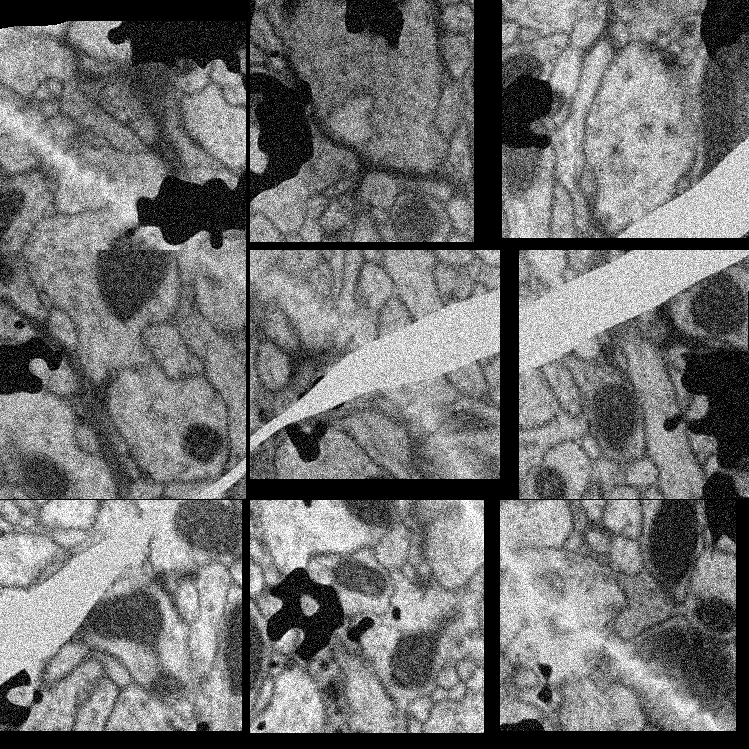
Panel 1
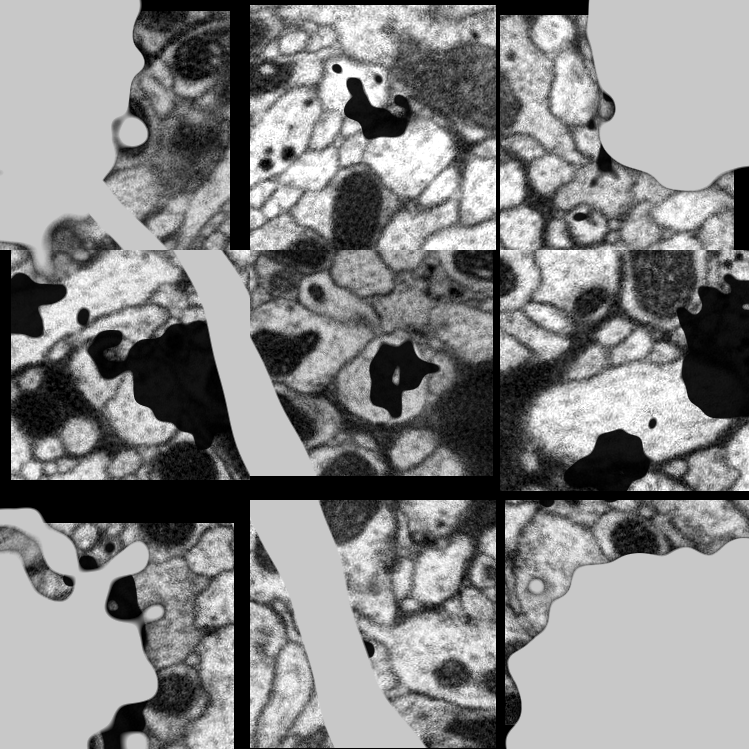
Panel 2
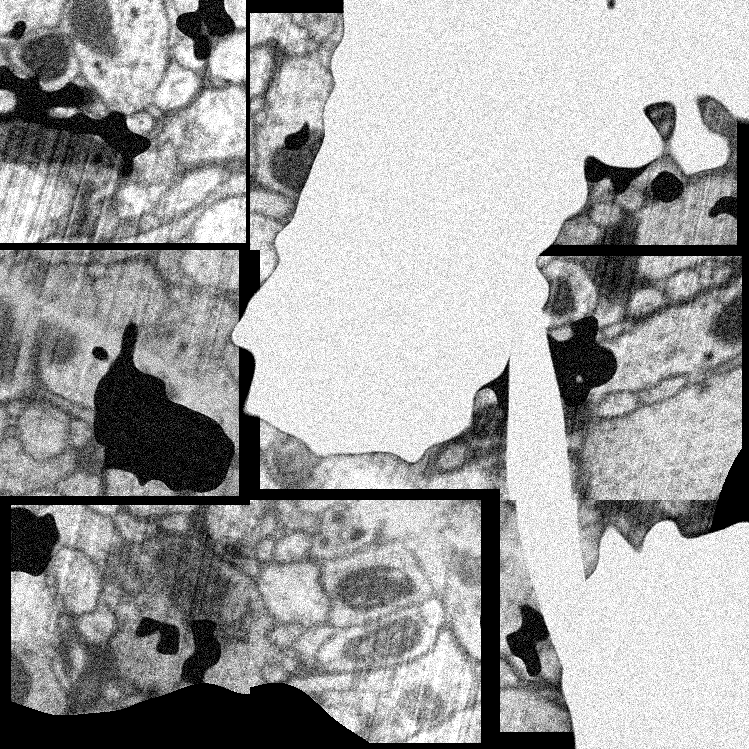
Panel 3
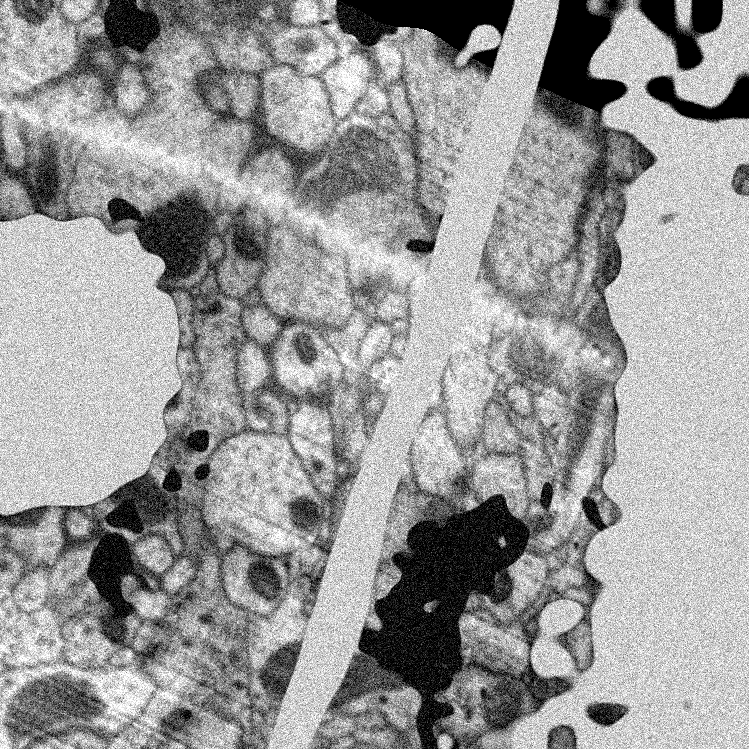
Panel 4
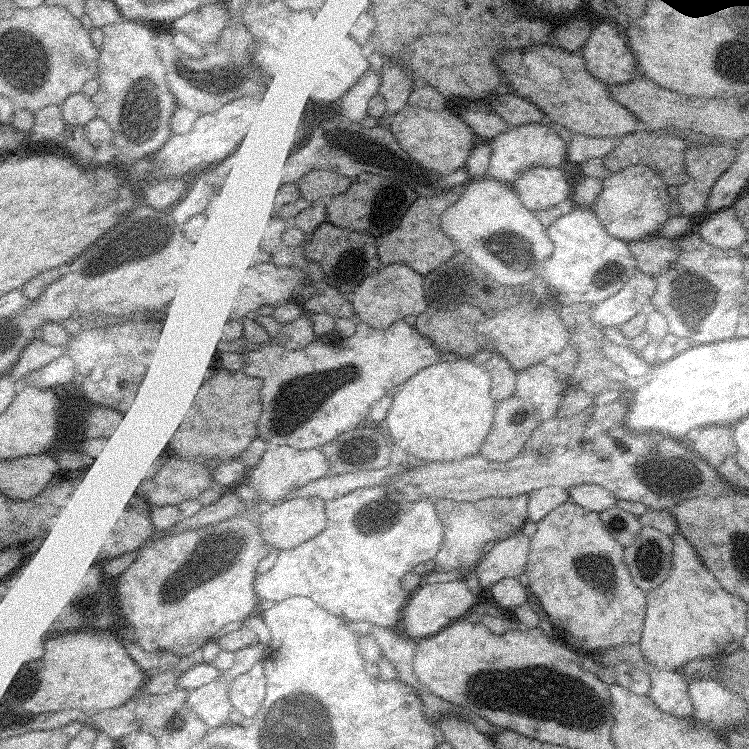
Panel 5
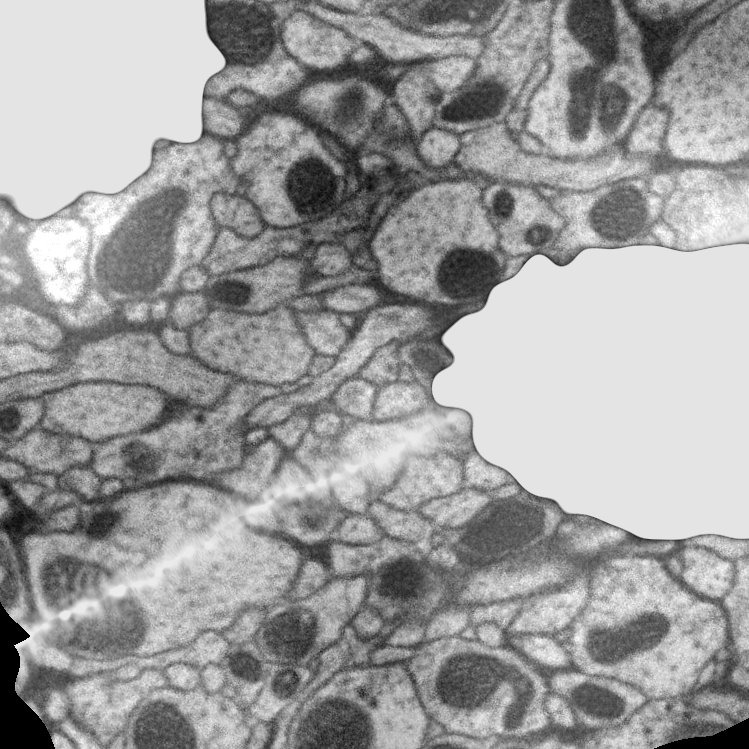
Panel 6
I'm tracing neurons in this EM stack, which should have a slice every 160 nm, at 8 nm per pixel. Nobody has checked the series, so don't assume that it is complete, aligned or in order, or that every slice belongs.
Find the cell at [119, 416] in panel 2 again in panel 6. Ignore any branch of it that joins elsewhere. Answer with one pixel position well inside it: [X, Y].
[271, 347]

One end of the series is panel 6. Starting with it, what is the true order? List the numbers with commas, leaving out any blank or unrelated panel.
6, 1, 4, 5, 3, 2

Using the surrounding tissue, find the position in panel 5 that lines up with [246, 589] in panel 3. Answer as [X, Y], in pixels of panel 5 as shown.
[418, 78]

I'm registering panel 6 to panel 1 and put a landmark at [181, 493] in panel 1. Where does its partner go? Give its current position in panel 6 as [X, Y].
[340, 136]

